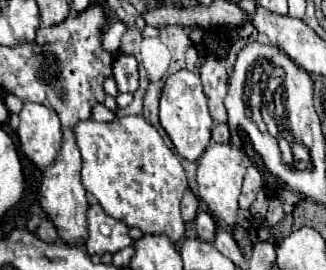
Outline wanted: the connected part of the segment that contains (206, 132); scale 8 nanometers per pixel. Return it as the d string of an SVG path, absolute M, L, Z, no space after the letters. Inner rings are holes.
M181 69L167 77L159 103L159 121L181 157L185 157L187 161L197 161L201 157L201 153L207 149L211 141L213 119L209 115L207 97L203 93L201 79L197 73Z

